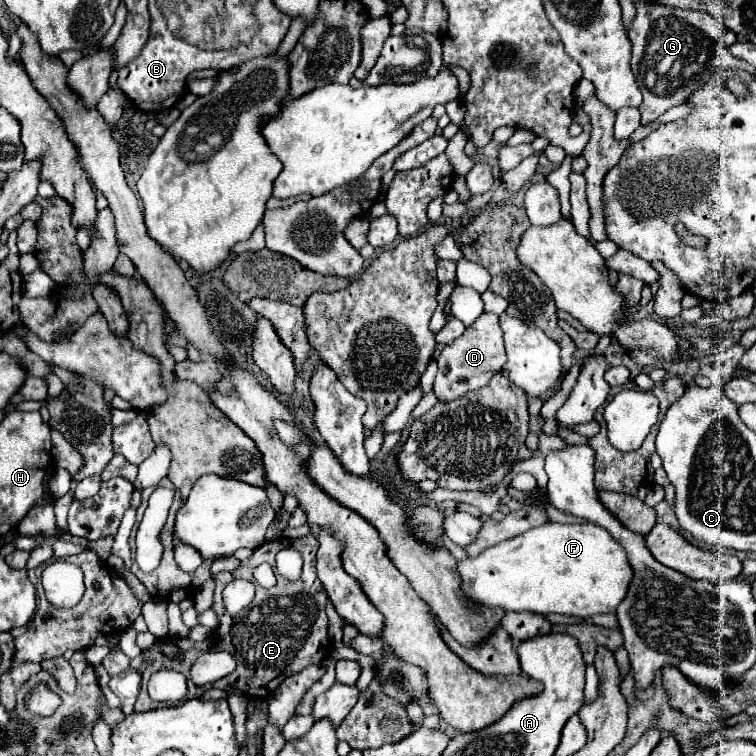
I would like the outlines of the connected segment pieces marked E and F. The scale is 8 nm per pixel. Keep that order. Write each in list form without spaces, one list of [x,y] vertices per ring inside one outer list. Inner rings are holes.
[[[306,535],[302,539],[286,539],[286,537],[280,537],[280,539],[274,539],[274,541],[262,543],[260,547],[254,549],[252,557],[248,557],[246,561],[242,561],[232,573],[222,573],[222,579],[220,579],[220,573],[218,573],[216,587],[220,587],[220,591],[222,591],[226,587],[226,583],[230,583],[232,579],[250,579],[250,581],[254,581],[252,571],[260,563],[270,563],[272,569],[274,569],[274,557],[276,557],[278,551],[284,549],[284,545],[288,545],[290,549],[296,549],[302,555],[302,559],[304,559],[302,577],[298,581],[286,581],[284,577],[276,575],[278,583],[272,589],[262,589],[260,585],[256,585],[256,599],[252,601],[252,605],[246,607],[236,617],[234,615],[228,615],[228,619],[220,619],[220,627],[206,641],[208,651],[228,651],[228,653],[232,653],[236,657],[236,669],[234,669],[234,673],[228,675],[228,677],[224,677],[222,681],[218,681],[216,687],[220,687],[220,689],[234,687],[234,689],[242,691],[248,699],[266,699],[266,697],[270,697],[274,693],[274,689],[278,689],[278,685],[286,677],[290,677],[292,673],[302,671],[304,667],[308,667],[312,663],[322,663],[330,655],[328,617],[326,617],[326,611],[324,611],[326,609],[326,603],[328,603],[328,595],[324,591],[324,585],[316,577],[316,551],[318,551],[318,541],[312,535]]]
[[[548,521],[540,527],[528,529],[518,537],[506,539],[476,557],[466,557],[456,563],[462,579],[462,591],[468,599],[484,607],[500,607],[504,611],[532,611],[532,613],[566,613],[590,619],[596,613],[614,613],[626,595],[632,571],[626,561],[622,545],[598,525],[570,525]]]

